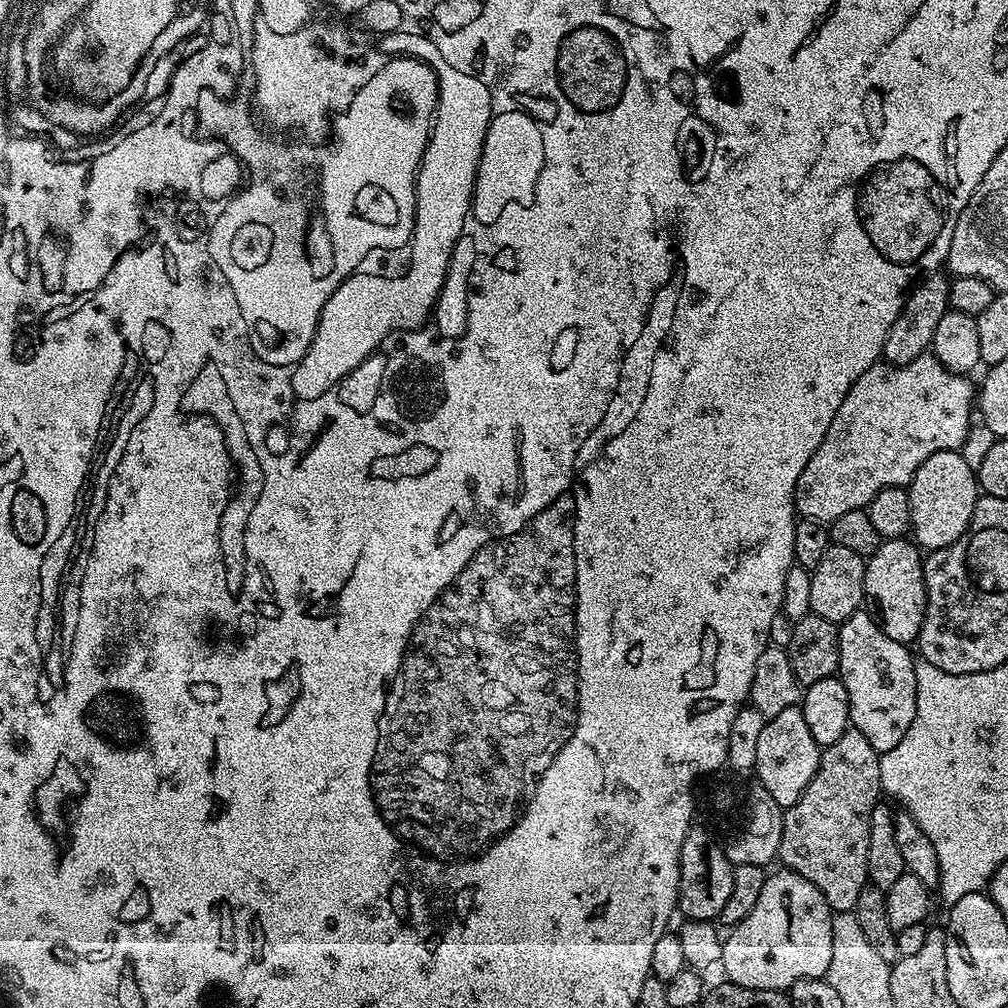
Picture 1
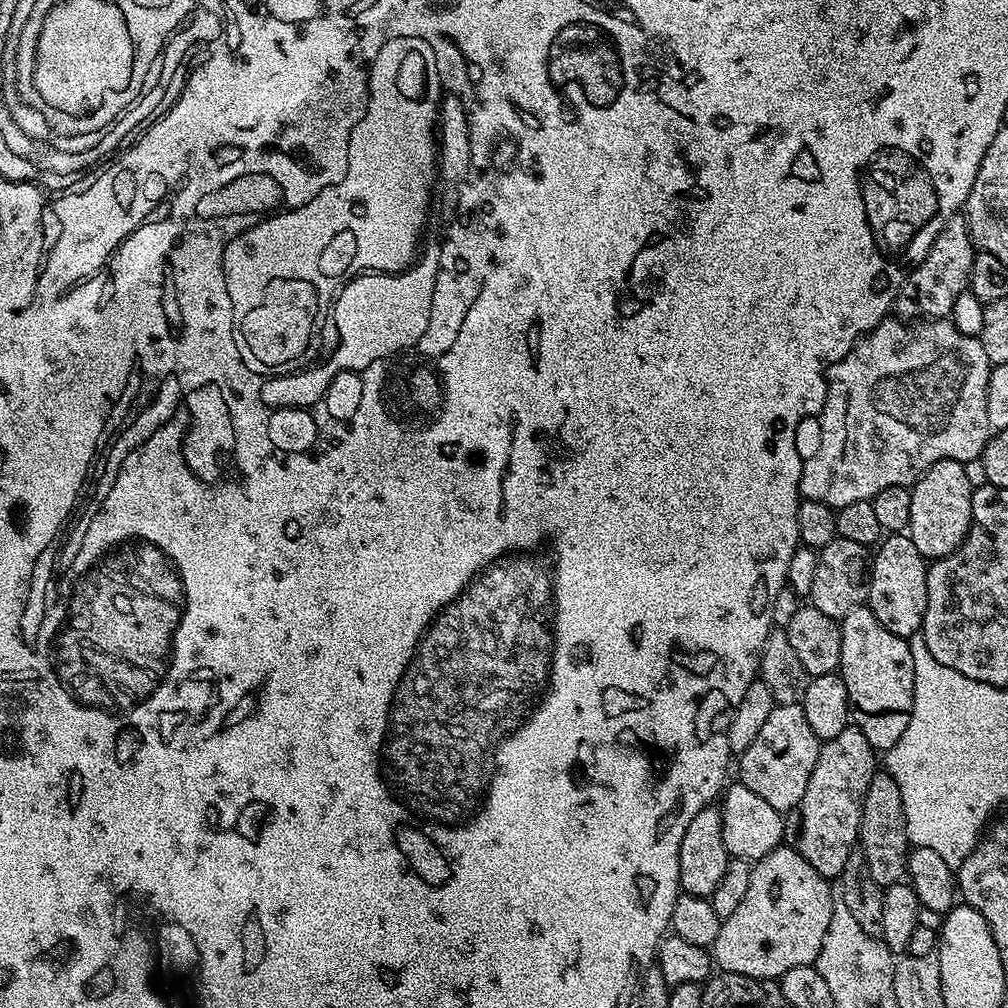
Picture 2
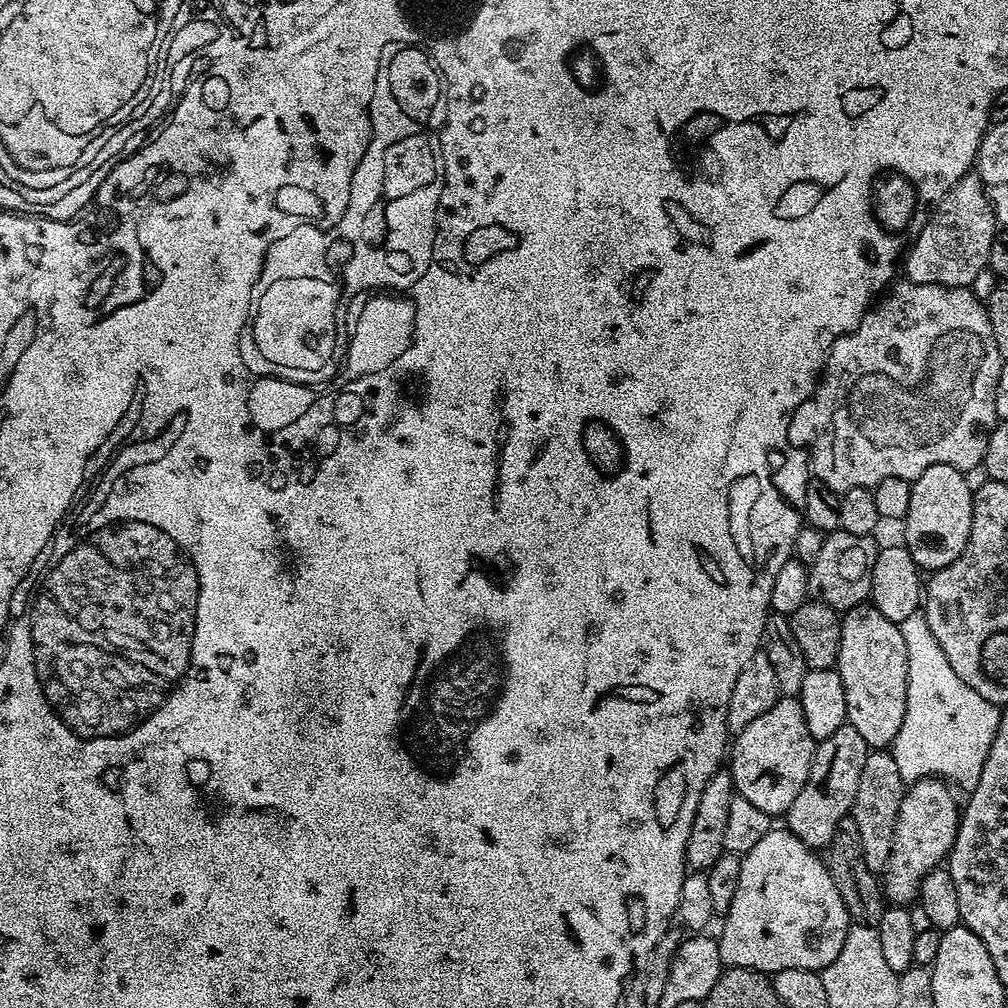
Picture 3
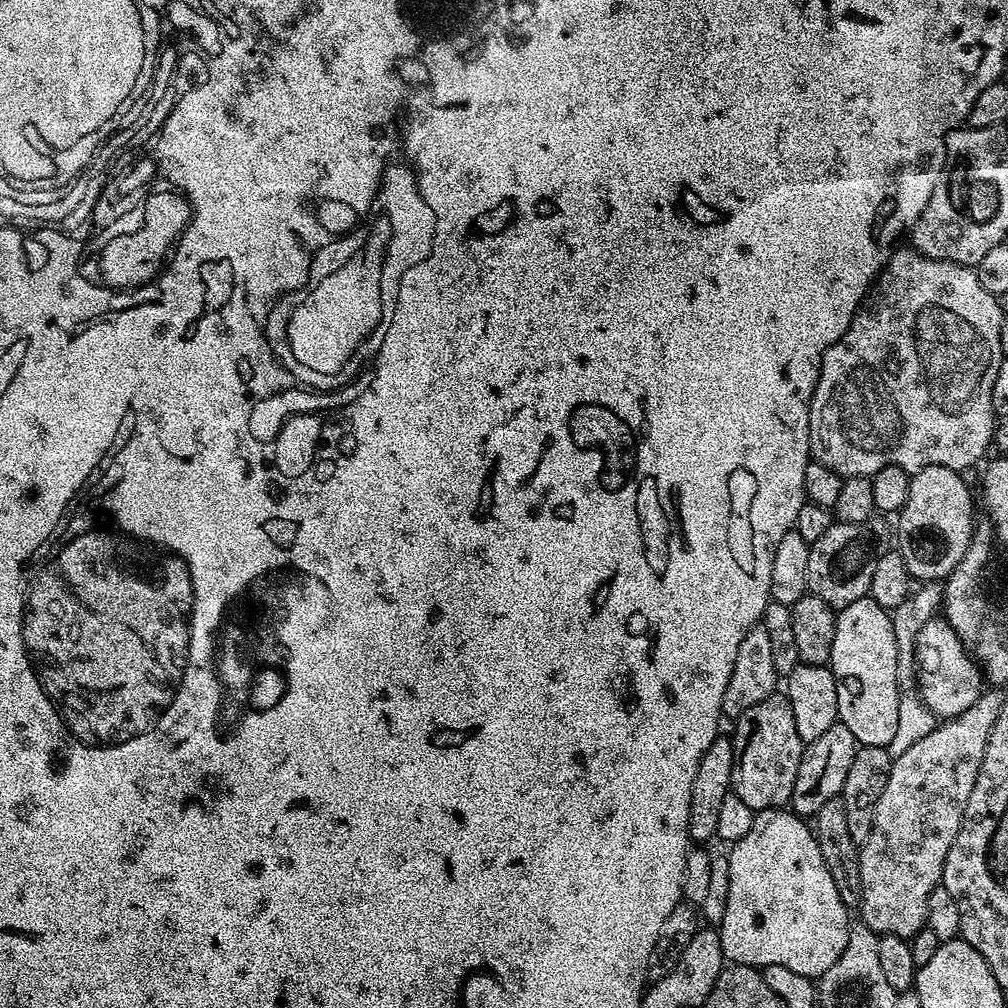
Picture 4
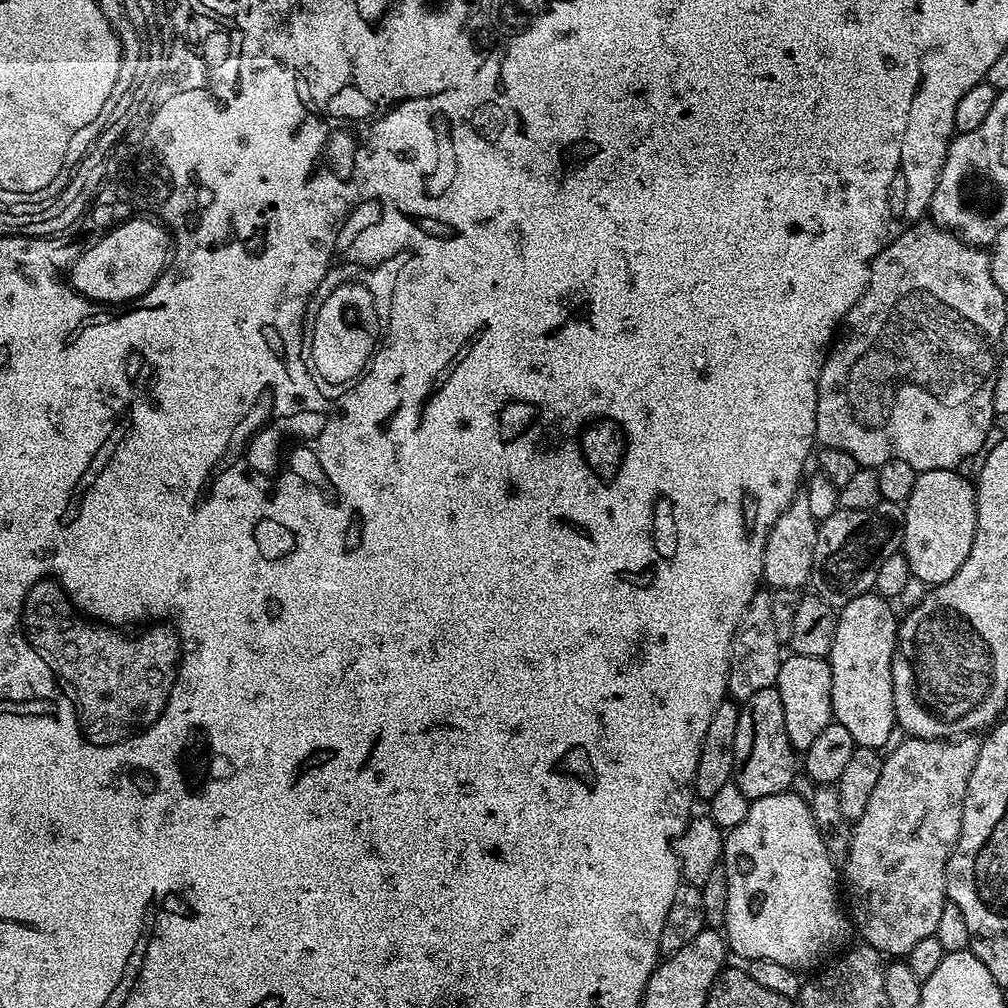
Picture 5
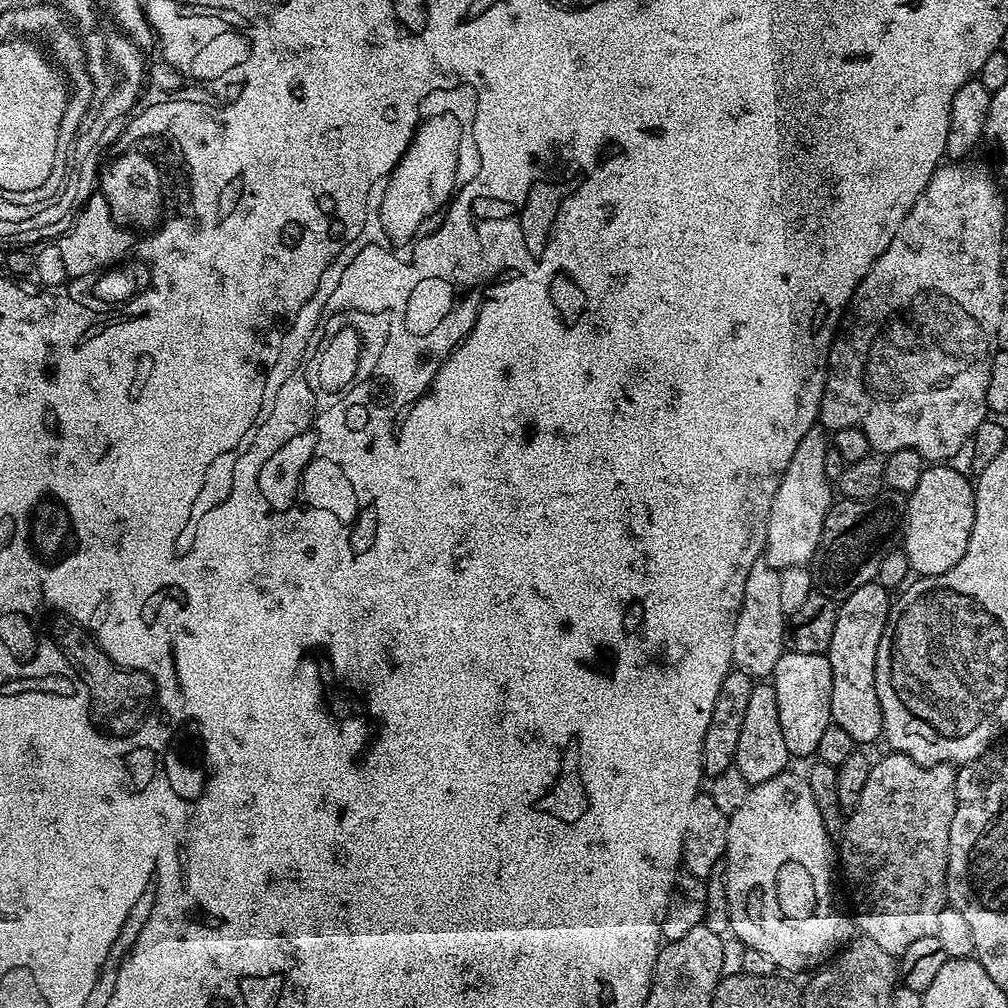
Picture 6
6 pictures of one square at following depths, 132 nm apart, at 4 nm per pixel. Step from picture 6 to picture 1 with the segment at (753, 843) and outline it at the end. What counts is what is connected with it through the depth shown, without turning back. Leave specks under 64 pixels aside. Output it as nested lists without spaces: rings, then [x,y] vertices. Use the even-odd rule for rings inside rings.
[[[787,870],[779,871],[769,875],[754,910],[723,937],[720,964],[728,975],[727,983],[784,992],[803,980],[827,977],[830,954],[834,954],[834,913],[814,882]]]

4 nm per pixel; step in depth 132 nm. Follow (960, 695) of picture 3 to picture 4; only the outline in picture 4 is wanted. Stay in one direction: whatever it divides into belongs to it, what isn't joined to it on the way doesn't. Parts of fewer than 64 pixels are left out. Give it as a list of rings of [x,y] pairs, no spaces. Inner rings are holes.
[[[938,580],[923,581],[915,590],[909,592],[906,602],[902,606],[891,609],[892,625],[894,626],[894,642],[898,646],[898,666],[896,677],[900,683],[900,701],[898,702],[898,730],[894,738],[888,743],[888,752],[892,757],[906,754],[918,738],[924,738],[930,734],[934,727],[934,717],[931,710],[925,706],[914,688],[914,677],[916,676],[916,635],[918,630],[927,620],[933,619],[941,611],[944,603],[944,585]],[[920,588],[920,589],[919,589]],[[912,688],[912,692],[910,691]]]

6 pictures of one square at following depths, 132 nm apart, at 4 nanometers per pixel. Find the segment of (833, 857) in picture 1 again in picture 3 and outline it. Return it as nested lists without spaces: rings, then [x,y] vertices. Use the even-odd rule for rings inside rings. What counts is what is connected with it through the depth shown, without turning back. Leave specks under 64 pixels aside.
[[[850,723],[838,726],[830,738],[817,743],[806,786],[802,786],[798,798],[794,798],[786,813],[788,831],[793,832],[806,847],[824,850],[831,844],[834,830],[838,830],[838,822],[842,822],[842,818],[849,815],[854,806],[854,794],[858,794],[858,778],[869,751],[866,738],[862,738],[862,734],[858,734],[858,730],[854,730]]]

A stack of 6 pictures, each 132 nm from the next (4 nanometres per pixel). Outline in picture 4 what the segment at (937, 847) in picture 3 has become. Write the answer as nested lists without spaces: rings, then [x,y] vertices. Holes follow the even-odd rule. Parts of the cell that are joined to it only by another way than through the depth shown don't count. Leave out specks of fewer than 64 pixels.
[[[990,688],[983,691],[979,699],[962,714],[935,725],[930,734],[924,738],[918,738],[918,742],[914,742],[914,746],[910,746],[906,754],[893,759],[890,778],[886,778],[882,798],[878,798],[878,806],[874,810],[870,838],[866,838],[866,842],[859,845],[860,906],[858,915],[860,916],[858,920],[859,923],[870,926],[870,930],[874,930],[877,936],[911,938],[917,936],[926,927],[928,922],[926,905],[930,903],[930,894],[936,888],[941,887],[946,854],[950,854],[950,846],[954,846],[954,838],[958,838],[958,830],[962,826],[962,818],[970,802],[974,782],[978,782],[990,730],[997,721],[1005,699],[1006,694],[1003,689]]]

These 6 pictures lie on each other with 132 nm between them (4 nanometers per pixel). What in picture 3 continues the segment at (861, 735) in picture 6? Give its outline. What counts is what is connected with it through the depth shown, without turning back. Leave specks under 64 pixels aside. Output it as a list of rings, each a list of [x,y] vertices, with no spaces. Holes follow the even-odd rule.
[[[870,602],[854,606],[843,613],[840,621],[842,638],[840,639],[840,653],[836,659],[836,668],[842,678],[842,686],[846,690],[846,714],[848,723],[866,738],[869,749],[887,749],[902,730],[902,718],[906,714],[906,641],[902,638],[899,624],[890,622],[882,610],[878,610]]]

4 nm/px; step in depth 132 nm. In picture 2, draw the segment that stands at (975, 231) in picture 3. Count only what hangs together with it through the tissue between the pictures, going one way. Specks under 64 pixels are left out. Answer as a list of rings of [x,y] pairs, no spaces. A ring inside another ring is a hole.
[[[960,214],[953,216],[950,222],[946,222],[942,234],[934,238],[930,254],[926,254],[926,258],[922,258],[922,262],[909,271],[907,280],[896,295],[895,315],[905,322],[912,322],[917,318],[951,317],[958,294],[969,291],[972,263],[977,251],[968,232],[967,219]]]

